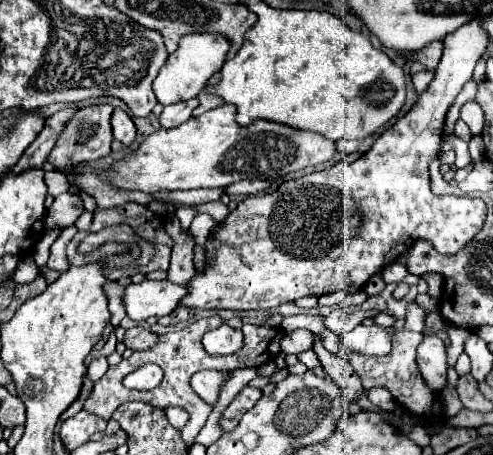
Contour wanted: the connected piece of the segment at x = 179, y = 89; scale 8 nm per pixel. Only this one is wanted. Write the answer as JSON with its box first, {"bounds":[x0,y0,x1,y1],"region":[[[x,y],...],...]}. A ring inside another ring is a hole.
{"bounds":[154,34,230,106],"region":[[[186,34],[180,40],[178,52],[170,54],[166,66],[160,70],[158,78],[154,80],[154,94],[156,94],[158,102],[168,106],[168,104],[186,102],[186,100],[198,96],[198,92],[204,88],[206,80],[214,74],[214,70],[222,68],[228,48],[230,48],[230,42],[222,36],[216,36],[216,34]]]}

